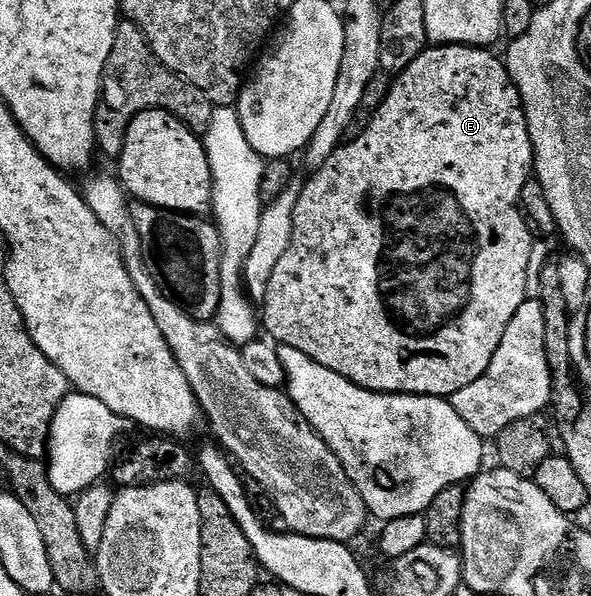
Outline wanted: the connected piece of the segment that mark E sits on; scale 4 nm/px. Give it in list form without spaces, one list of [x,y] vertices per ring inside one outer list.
[[[435,45],[424,49],[421,55],[417,55],[417,59],[413,59],[413,63],[409,63],[403,73],[398,74],[392,80],[387,98],[379,105],[378,111],[371,116],[369,127],[365,127],[362,135],[357,139],[340,144],[339,148],[333,151],[333,155],[329,155],[325,164],[310,174],[311,178],[308,179],[307,186],[298,190],[297,207],[293,211],[291,242],[285,255],[281,255],[281,263],[277,263],[277,267],[273,267],[273,275],[269,279],[265,295],[261,299],[261,305],[263,305],[261,325],[262,328],[263,325],[267,328],[264,329],[266,336],[273,338],[279,345],[297,347],[297,351],[305,351],[305,355],[309,355],[309,359],[321,363],[321,367],[329,367],[329,371],[337,371],[337,375],[349,379],[362,389],[368,389],[370,393],[408,393],[422,397],[449,399],[457,391],[469,387],[469,383],[481,379],[481,375],[489,367],[489,363],[501,343],[501,335],[505,335],[505,327],[509,323],[509,319],[513,319],[513,315],[517,315],[517,307],[521,307],[521,303],[528,300],[527,276],[529,275],[529,255],[533,244],[533,230],[523,215],[519,200],[519,193],[532,176],[535,160],[535,150],[531,147],[531,136],[527,126],[527,110],[523,107],[523,98],[519,95],[519,88],[515,86],[511,74],[507,72],[506,64],[500,58],[498,61],[491,52],[490,48],[477,45]]]

